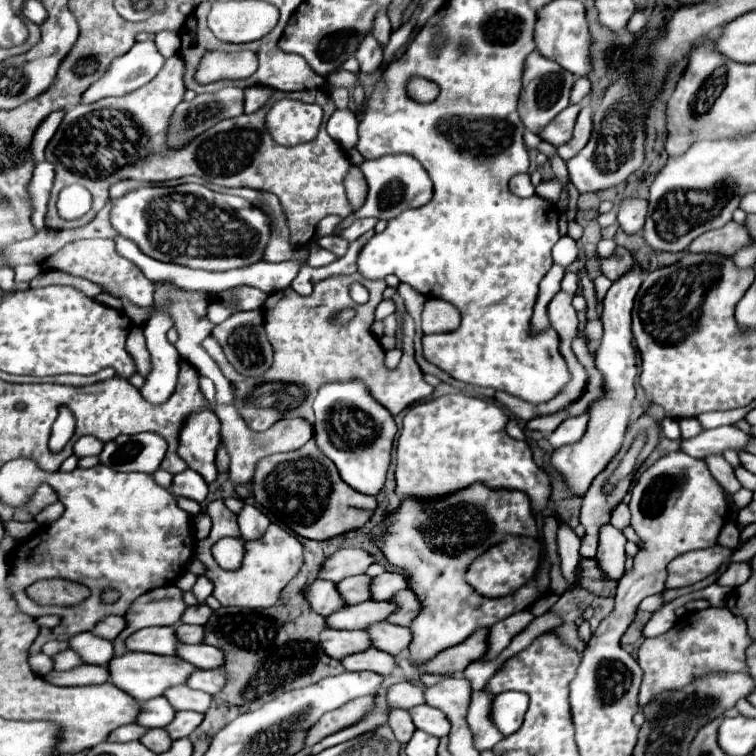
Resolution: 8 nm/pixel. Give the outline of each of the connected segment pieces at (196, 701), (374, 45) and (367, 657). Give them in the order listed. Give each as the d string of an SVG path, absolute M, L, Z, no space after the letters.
M179 685L179 687L169 687L163 697L171 703L171 707L175 707L175 711L197 711L197 713L205 713L209 703L211 703L211 695L189 689L187 685Z
M367 33L363 43L359 43L359 47L355 51L355 57L361 65L361 71L371 73L383 61L383 45L373 37L373 33Z
M369 647L367 651L347 655L347 659L341 659L343 667L347 671L375 671L381 675L389 675L395 669L395 659L375 647Z

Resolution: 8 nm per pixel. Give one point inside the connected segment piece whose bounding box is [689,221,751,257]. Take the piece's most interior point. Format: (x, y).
(728, 239)

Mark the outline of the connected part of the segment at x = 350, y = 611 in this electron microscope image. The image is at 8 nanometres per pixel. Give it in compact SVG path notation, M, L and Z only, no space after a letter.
M377 601L355 603L339 607L339 611L333 611L333 615L325 617L325 623L331 629L365 629L369 623L385 621L393 609L395 609L393 603L377 603Z

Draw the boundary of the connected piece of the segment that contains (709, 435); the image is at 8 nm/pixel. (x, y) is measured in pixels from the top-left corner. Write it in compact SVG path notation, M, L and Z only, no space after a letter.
M727 425L727 427L703 431L701 435L693 437L693 439L683 439L681 451L685 451L691 457L705 459L709 455L721 455L725 449L733 449L739 453L745 449L745 445L749 441L751 441L751 435L743 433L735 425Z

